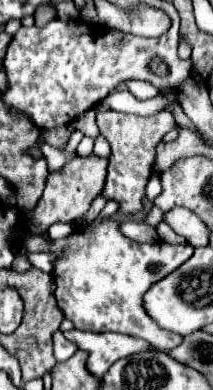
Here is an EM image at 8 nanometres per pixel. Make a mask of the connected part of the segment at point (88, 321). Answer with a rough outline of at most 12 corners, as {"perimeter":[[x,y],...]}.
{"perimeter":[[105,218],[61,240],[55,296],[75,328],[171,350],[143,294],[193,256],[189,244],[137,244]]}

